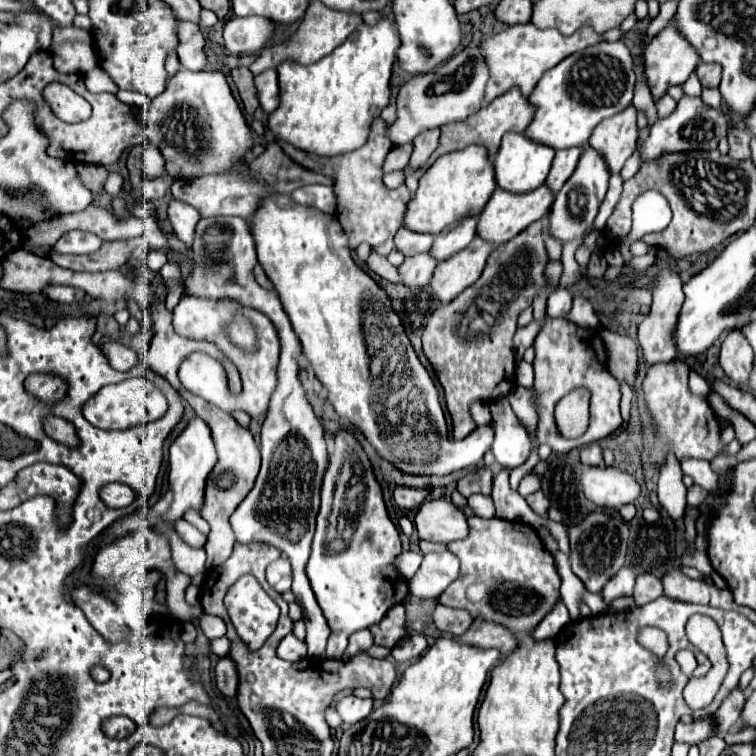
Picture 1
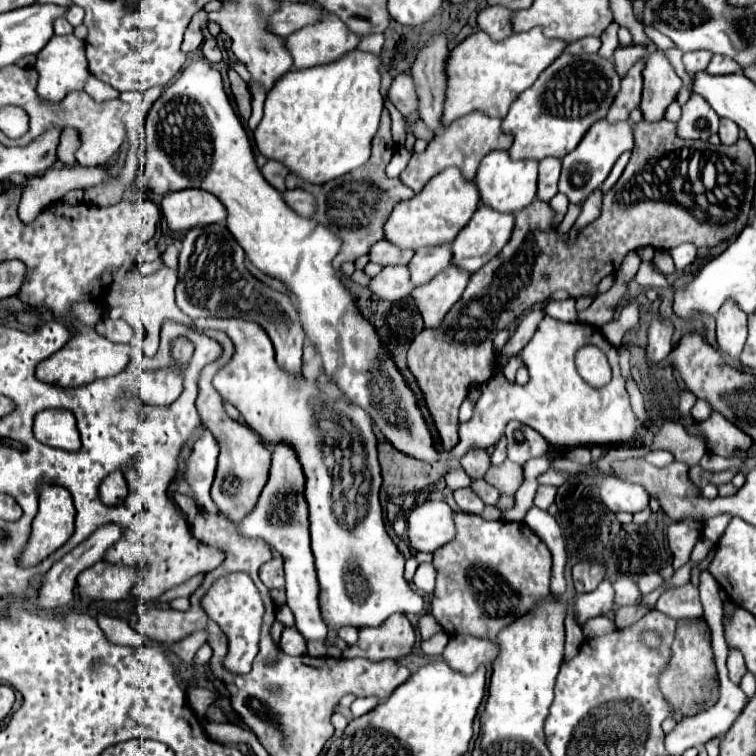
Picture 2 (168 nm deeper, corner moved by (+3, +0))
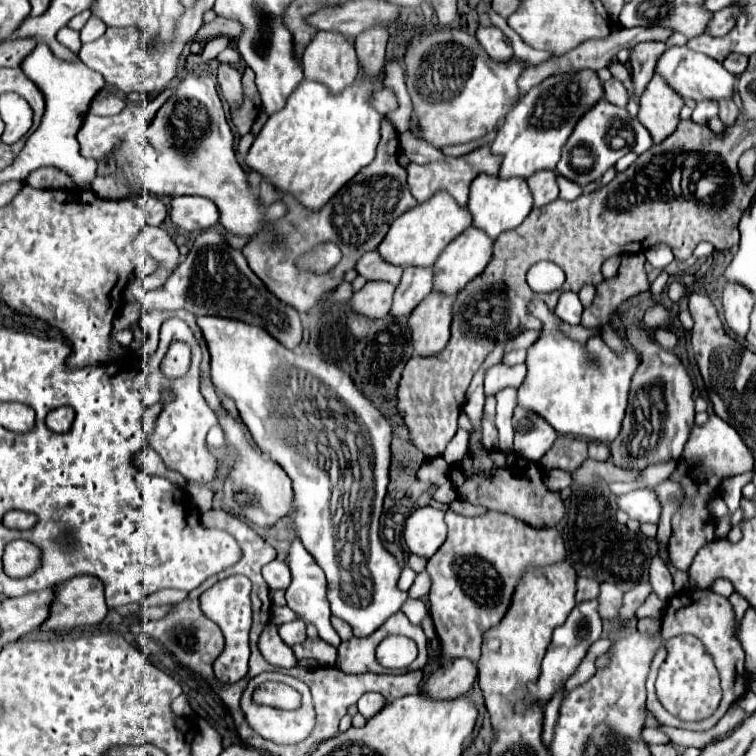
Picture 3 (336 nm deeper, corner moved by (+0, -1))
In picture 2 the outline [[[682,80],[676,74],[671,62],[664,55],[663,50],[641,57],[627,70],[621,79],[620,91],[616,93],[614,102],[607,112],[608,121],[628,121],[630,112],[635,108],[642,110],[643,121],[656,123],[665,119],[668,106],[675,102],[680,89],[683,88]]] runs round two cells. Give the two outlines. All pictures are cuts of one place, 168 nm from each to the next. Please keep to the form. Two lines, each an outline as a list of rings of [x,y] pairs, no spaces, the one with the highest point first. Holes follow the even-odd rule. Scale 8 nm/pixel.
[[[663,50],[647,55],[643,70],[640,110],[643,121],[656,123],[665,119],[668,106],[675,102],[683,82]]]
[[[646,56],[639,58],[621,79],[620,91],[607,112],[608,121],[628,121],[630,112],[640,106],[645,63]]]

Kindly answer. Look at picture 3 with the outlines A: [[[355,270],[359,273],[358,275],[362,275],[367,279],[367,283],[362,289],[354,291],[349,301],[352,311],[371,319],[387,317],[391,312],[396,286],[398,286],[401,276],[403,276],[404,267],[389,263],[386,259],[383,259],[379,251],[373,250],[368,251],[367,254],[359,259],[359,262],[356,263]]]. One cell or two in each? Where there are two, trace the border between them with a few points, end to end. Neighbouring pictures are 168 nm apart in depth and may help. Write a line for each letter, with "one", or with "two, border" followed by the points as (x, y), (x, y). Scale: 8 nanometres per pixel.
A: two, border (367, 281), (386, 280), (395, 286)

